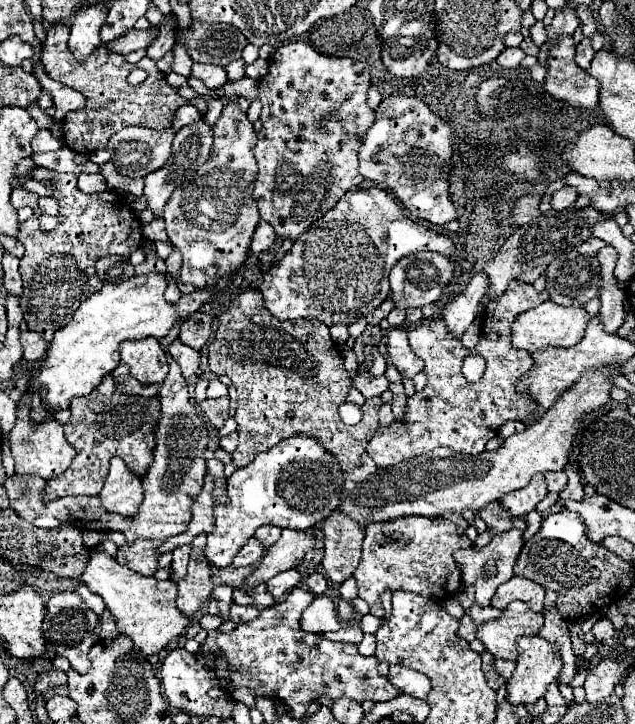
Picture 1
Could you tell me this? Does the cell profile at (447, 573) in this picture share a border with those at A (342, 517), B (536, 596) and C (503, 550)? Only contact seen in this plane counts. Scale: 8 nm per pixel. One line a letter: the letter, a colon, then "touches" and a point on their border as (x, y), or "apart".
A: touches (357, 565)
B: apart
C: touches (458, 564)

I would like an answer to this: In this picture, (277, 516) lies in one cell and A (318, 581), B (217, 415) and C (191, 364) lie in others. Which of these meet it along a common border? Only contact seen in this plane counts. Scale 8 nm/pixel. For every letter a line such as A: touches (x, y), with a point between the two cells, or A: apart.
A: apart
B: apart
C: apart

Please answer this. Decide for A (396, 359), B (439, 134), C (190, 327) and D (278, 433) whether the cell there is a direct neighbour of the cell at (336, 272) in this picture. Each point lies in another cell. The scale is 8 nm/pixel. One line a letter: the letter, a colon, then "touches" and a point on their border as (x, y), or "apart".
A: apart
B: touches (398, 201)
C: apart
D: touches (288, 319)

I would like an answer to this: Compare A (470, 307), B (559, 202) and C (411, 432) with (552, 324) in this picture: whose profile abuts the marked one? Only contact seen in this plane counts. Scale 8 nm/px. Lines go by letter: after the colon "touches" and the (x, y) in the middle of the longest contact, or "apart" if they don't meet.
A: apart
B: apart
C: touches (512, 323)

